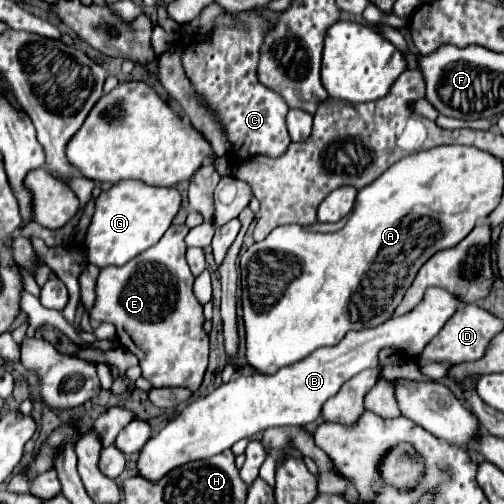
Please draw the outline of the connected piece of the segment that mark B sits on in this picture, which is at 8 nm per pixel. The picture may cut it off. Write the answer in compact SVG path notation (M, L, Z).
M430 288L424 300L408 314L386 320L376 328L362 332L348 332L338 346L318 348L308 358L280 368L272 376L250 374L236 376L232 382L222 384L212 394L188 404L182 414L170 420L160 434L152 436L136 460L138 476L158 482L166 472L200 458L210 458L234 442L250 438L274 426L306 426L320 416L322 404L334 396L346 380L366 368L378 366L378 352L382 348L396 348L410 356L420 356L424 346L440 332L440 328L454 316L460 302L442 288Z

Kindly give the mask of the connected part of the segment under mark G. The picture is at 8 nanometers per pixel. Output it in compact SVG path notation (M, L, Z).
M122 180L118 184L114 184L108 192L102 192L96 198L96 208L90 220L90 226L86 230L86 238L84 238L84 258L88 264L96 266L96 268L106 268L106 266L122 266L128 260L132 260L136 254L144 252L146 248L154 246L162 234L168 230L168 226L172 224L172 218L176 216L176 212L180 210L180 192L176 188L160 188L160 186L148 186L142 184L138 180Z

